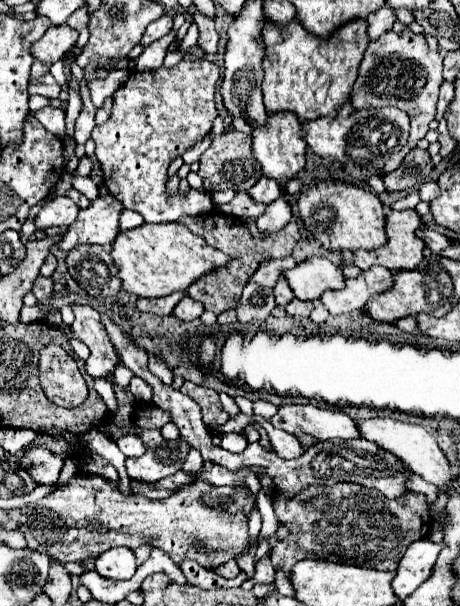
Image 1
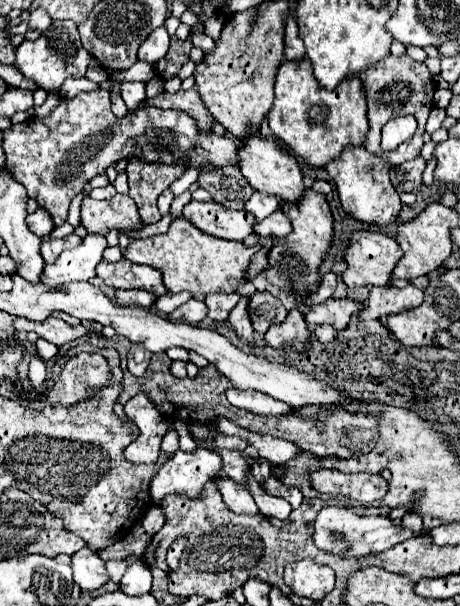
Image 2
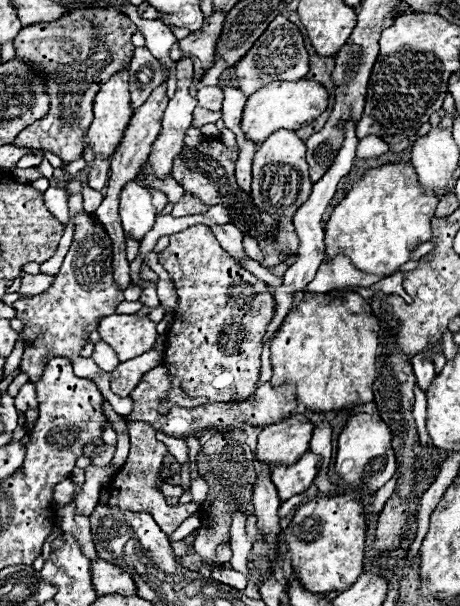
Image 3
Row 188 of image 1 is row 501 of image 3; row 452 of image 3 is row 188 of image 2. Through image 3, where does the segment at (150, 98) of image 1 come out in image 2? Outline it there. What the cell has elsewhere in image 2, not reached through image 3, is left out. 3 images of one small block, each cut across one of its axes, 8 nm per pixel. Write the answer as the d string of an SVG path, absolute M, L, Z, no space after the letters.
M130 158L126 172L128 172L128 194L138 206L138 214L144 224L154 224L162 218L156 198L174 182L178 180L188 164L184 160L178 160L176 164L158 164L158 162L146 162L142 158Z

